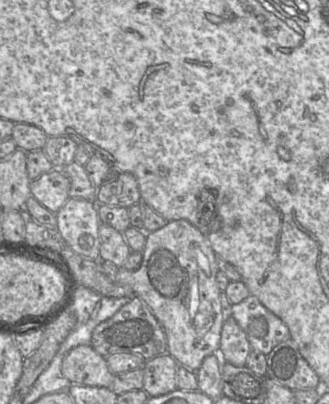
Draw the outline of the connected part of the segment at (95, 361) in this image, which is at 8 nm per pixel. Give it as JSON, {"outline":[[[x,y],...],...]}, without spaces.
{"outline":[[[79,345],[71,349],[62,361],[61,370],[72,384],[93,387],[111,388],[115,377],[106,357],[96,352],[91,345]]]}

